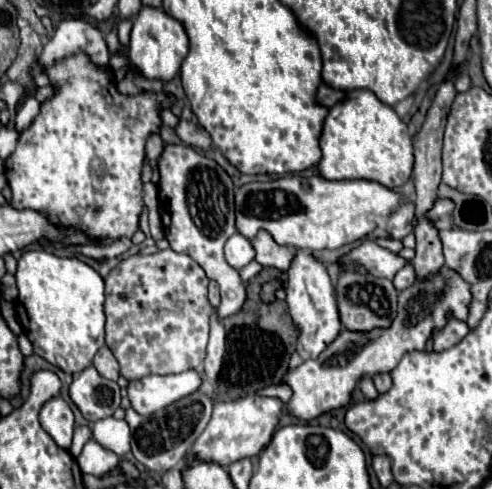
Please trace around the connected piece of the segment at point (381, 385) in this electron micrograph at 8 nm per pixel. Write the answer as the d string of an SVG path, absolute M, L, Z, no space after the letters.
M377 374L377 376L373 376L373 382L375 382L377 392L381 392L381 394L389 392L391 386L393 386L393 380L391 380L389 374Z

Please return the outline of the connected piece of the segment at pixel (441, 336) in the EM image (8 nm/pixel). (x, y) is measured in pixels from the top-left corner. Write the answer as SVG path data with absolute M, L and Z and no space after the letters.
M449 320L449 324L433 338L433 352L443 352L443 350L453 348L467 336L467 332L469 332L469 328L465 322Z

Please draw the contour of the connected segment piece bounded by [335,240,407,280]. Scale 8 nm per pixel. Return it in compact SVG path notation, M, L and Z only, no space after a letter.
M367 240L361 246L349 250L347 254L343 254L335 264L339 264L339 266L359 264L359 266L365 266L365 270L369 274L391 280L397 274L397 270L401 270L407 264L407 260L403 260L401 256L377 246L371 240Z

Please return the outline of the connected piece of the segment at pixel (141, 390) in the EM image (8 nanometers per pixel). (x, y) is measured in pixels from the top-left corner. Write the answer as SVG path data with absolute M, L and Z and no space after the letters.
M187 370L183 374L171 376L145 376L139 380L131 380L127 386L131 406L137 414L153 414L185 398L187 394L195 392L201 384L201 376L197 370Z

